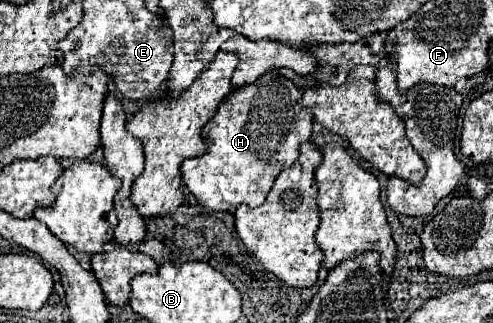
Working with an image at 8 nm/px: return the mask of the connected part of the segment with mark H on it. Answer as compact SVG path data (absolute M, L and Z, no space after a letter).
M278 71L264 73L256 83L234 89L216 115L202 127L208 145L206 155L182 163L182 181L202 207L212 211L234 211L238 205L258 207L264 203L274 179L290 167L300 145L312 135L312 113L300 105L300 89Z

